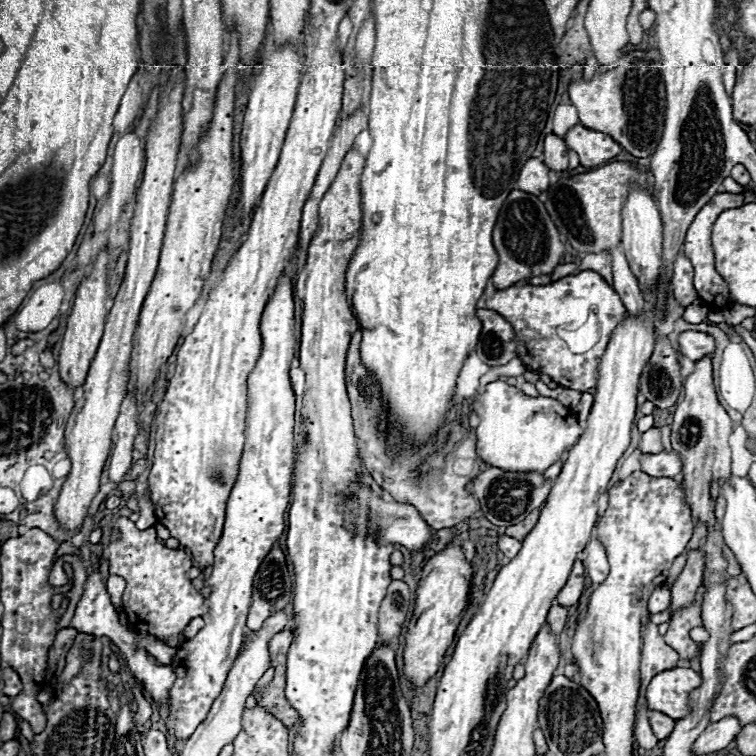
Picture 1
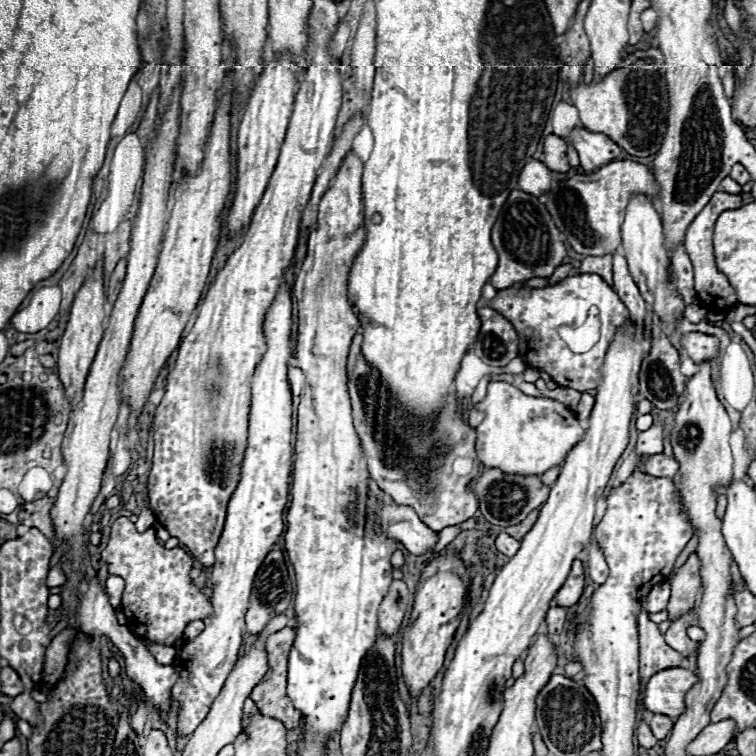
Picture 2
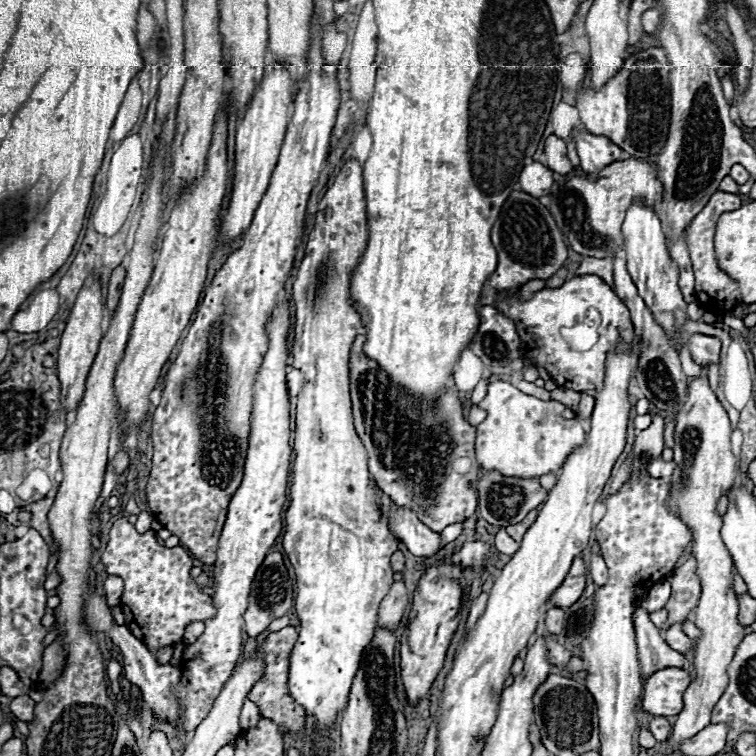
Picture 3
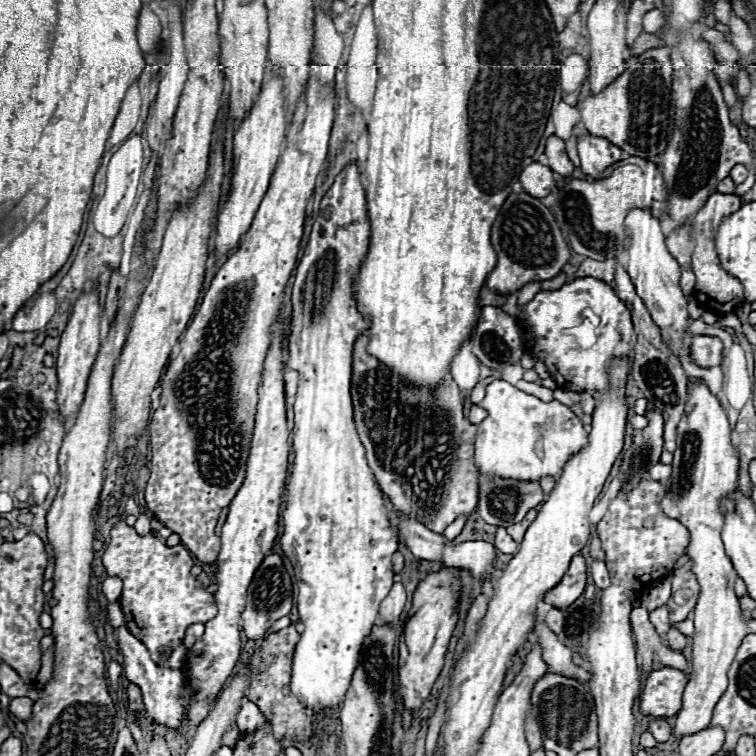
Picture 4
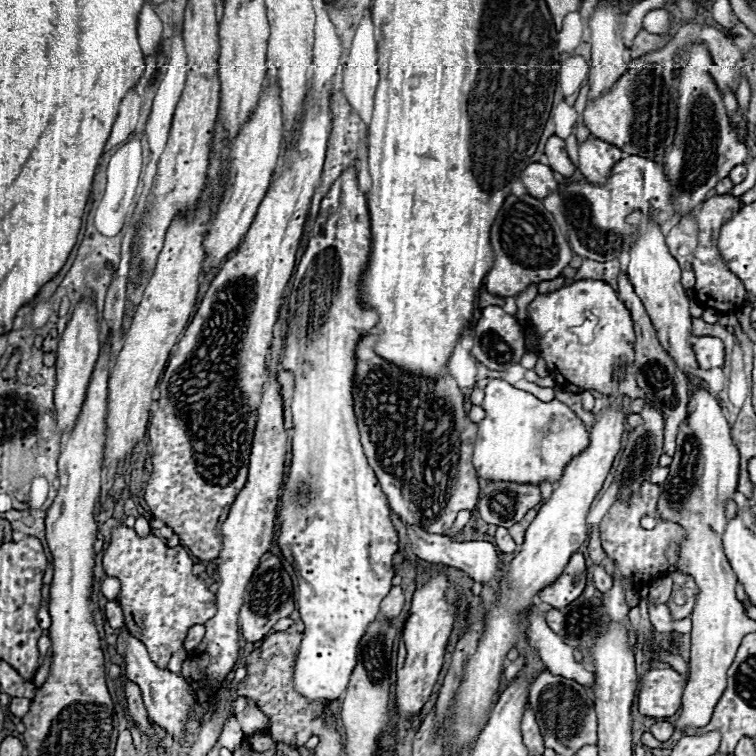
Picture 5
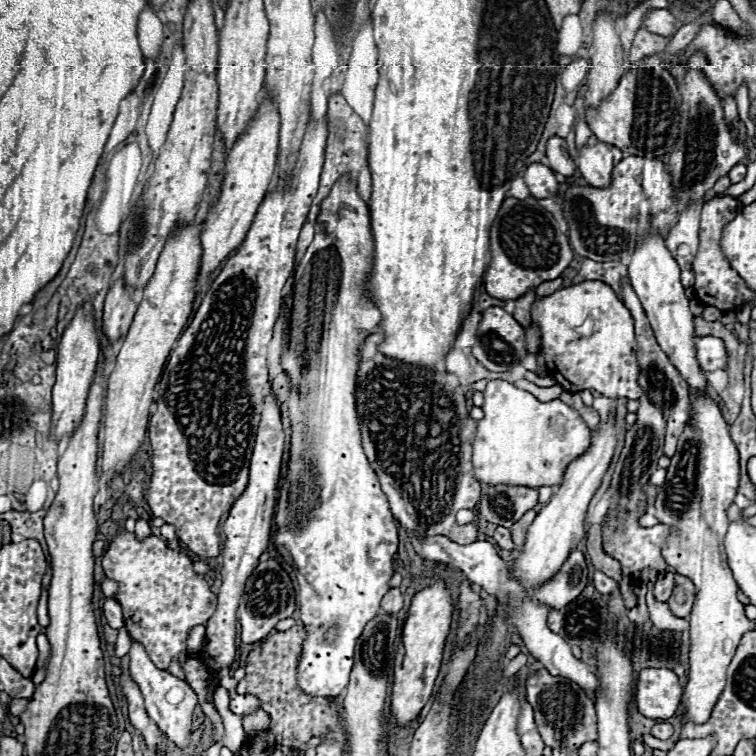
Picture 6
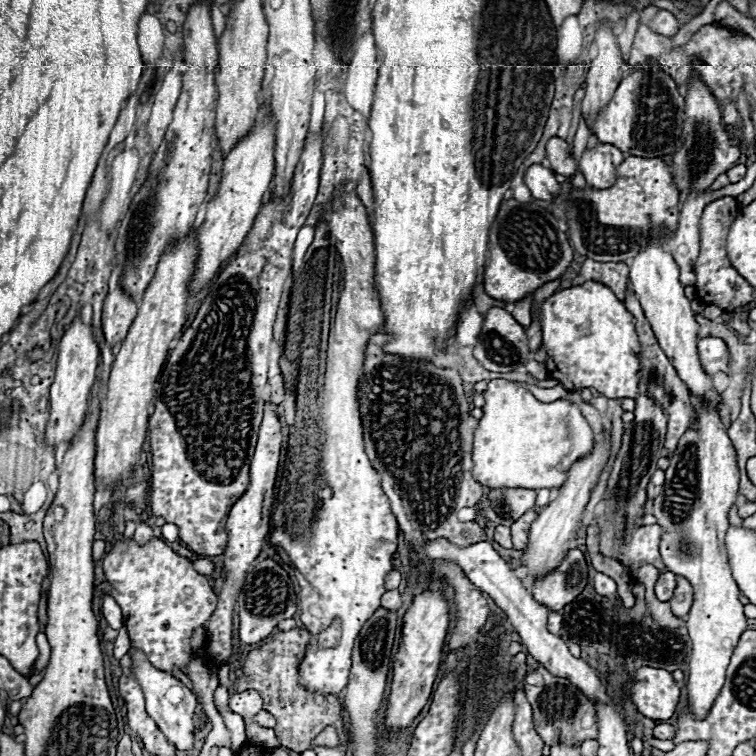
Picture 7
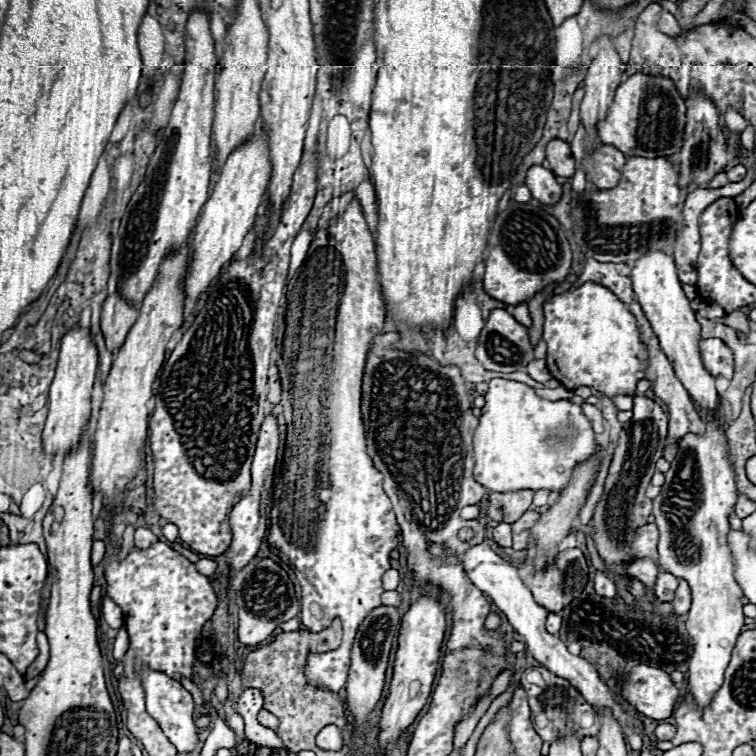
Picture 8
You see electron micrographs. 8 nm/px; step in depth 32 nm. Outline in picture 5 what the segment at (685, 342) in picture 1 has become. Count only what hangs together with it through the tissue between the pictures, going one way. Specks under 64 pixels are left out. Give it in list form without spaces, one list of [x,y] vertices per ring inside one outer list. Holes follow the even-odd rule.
[[[692,336],[692,350],[700,368],[720,368],[724,364],[724,344],[714,336]]]

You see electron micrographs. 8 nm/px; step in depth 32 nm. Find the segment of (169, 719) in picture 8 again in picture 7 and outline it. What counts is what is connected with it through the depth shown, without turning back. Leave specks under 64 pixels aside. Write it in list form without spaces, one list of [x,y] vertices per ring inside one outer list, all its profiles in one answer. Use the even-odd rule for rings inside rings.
[[[138,648],[132,650],[132,672],[134,678],[140,682],[144,698],[146,698],[146,712],[158,724],[158,728],[168,736],[168,740],[178,750],[190,750],[194,744],[194,710],[196,710],[196,694],[186,688],[178,678],[168,672],[154,668],[146,654]]]

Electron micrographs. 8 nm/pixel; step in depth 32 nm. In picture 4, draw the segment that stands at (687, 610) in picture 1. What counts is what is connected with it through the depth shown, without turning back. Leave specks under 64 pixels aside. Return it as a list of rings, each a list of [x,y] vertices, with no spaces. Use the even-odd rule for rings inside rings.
[[[674,626],[666,632],[666,638],[668,638],[670,648],[672,650],[678,650],[678,652],[682,652],[686,648],[686,644],[688,644],[688,638],[678,628],[674,628]]]

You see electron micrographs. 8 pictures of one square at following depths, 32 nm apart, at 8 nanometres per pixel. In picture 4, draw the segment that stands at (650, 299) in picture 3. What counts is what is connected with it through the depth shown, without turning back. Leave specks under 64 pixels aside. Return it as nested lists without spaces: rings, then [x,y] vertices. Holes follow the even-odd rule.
[[[632,208],[624,220],[624,228],[630,238],[626,270],[636,286],[638,296],[644,300],[648,312],[652,314],[652,320],[660,326],[664,342],[672,348],[676,356],[680,356],[686,350],[686,326],[690,318],[688,318],[688,302],[678,284],[680,280],[678,262],[666,250],[666,242],[664,242],[666,236],[660,230],[658,218],[654,218],[650,210]]]

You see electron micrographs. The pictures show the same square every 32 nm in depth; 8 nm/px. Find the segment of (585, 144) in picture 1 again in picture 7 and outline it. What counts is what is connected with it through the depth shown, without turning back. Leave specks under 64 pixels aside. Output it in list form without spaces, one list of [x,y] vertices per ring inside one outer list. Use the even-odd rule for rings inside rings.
[[[598,142],[592,148],[586,148],[580,158],[580,172],[584,174],[586,182],[594,188],[610,188],[616,180],[616,168],[622,164],[624,154],[612,146]]]

